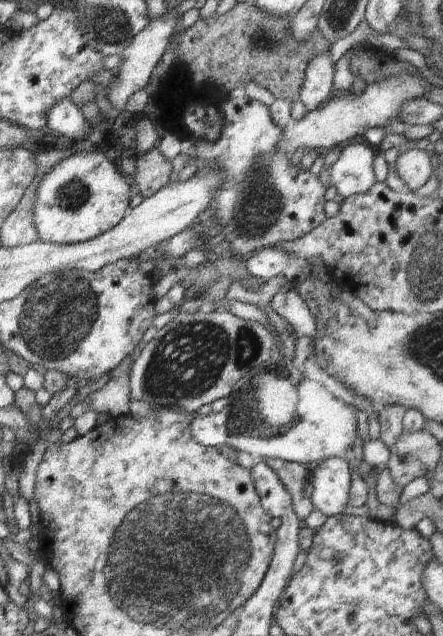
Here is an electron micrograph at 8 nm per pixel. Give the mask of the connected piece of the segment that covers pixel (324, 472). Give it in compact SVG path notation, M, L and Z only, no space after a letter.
M330 457L309 468L314 508L327 517L344 512L347 506L352 476L348 465L348 458Z

